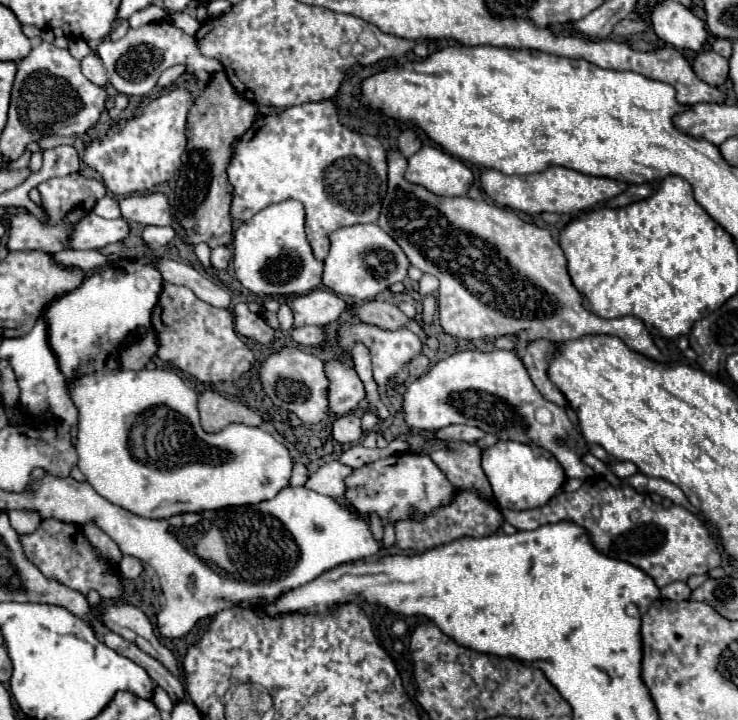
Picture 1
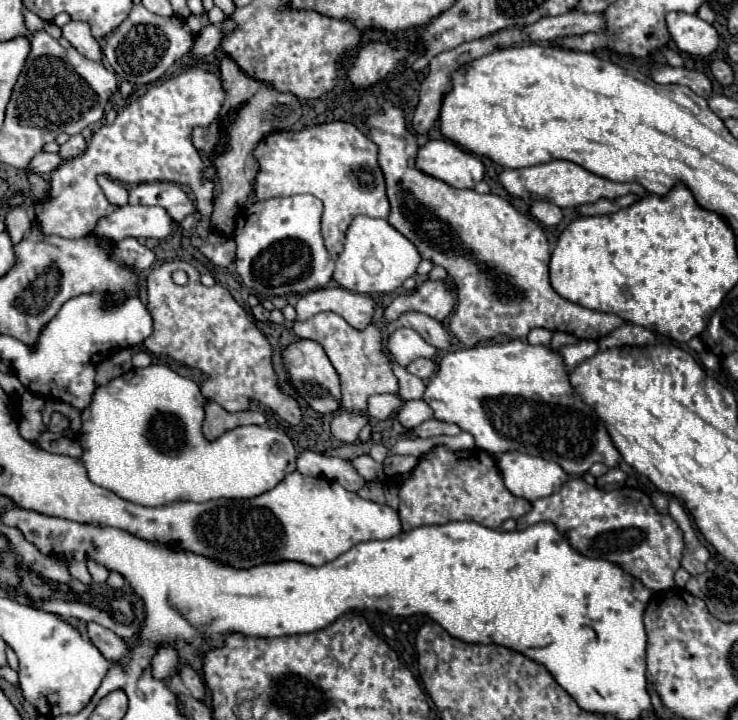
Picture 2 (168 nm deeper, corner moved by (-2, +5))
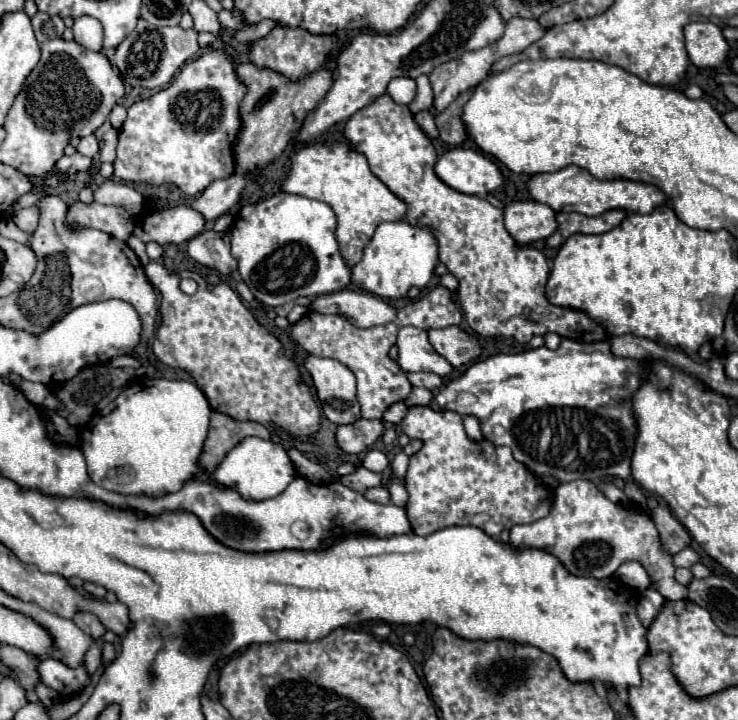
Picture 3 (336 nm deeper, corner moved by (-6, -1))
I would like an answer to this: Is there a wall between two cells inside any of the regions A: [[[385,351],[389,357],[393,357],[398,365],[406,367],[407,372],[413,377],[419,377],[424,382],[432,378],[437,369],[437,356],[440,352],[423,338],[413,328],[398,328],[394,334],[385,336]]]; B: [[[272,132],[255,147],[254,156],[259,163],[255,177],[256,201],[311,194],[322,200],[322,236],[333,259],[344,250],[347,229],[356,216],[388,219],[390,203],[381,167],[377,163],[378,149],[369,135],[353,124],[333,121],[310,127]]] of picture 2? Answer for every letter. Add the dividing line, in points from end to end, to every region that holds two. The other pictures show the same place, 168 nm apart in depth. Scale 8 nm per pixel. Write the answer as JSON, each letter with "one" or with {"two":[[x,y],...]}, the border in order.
{"A":{"two":[[434,359],[419,357],[405,366]]},"B":"one"}

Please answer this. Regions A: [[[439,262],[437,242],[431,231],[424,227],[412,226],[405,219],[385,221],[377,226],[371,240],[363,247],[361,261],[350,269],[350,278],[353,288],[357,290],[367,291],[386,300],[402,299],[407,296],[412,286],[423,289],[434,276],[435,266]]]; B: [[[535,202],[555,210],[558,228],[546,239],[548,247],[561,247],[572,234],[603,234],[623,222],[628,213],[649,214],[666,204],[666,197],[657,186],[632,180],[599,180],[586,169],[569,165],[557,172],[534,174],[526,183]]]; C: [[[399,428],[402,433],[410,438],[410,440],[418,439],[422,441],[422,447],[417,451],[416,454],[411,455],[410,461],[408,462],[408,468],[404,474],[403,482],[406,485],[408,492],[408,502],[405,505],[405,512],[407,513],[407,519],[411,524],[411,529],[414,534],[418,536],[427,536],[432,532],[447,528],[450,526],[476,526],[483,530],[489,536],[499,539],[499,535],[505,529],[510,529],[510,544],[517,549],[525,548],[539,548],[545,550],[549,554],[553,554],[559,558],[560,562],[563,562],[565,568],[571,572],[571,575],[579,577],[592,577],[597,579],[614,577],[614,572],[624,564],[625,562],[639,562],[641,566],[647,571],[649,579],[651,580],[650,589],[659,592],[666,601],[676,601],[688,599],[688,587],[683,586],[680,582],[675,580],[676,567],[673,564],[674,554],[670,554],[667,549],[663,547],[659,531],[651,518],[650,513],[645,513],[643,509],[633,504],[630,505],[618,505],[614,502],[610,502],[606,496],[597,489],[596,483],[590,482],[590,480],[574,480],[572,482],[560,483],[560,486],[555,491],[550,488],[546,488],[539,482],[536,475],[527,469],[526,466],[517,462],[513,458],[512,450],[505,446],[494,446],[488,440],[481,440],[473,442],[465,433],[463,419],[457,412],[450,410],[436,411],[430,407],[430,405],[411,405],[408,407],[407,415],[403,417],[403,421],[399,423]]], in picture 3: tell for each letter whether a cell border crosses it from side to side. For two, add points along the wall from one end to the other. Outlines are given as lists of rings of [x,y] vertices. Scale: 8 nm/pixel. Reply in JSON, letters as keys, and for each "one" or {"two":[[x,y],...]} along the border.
{"A":"one","B":{"two":[[556,213],[578,212],[585,215],[598,215],[614,208],[623,209],[627,213]]},"C":{"two":[[554,491],[549,511],[543,517],[528,523],[518,523],[509,528]]}}

